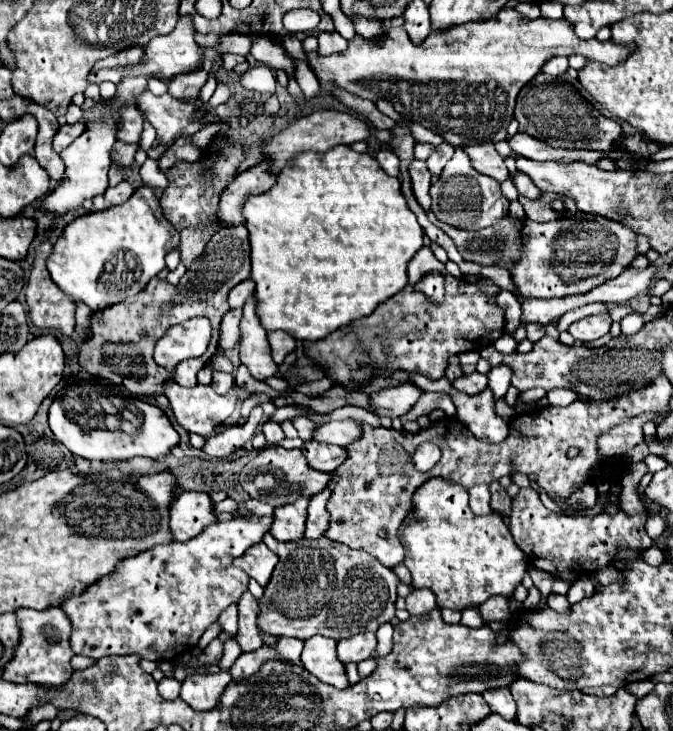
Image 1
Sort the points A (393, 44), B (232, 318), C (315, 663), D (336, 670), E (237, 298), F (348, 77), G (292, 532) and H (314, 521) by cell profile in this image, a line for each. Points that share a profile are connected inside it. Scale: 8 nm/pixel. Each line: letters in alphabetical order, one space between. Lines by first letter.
A F
B
C D
E
G
H

